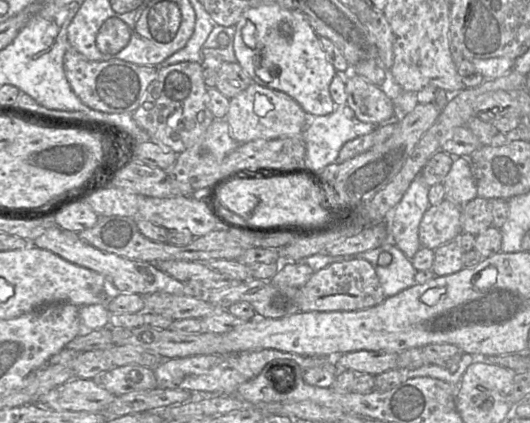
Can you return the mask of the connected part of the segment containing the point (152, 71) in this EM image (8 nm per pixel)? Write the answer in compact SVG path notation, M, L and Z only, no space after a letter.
M69 47L64 56L64 71L74 93L90 108L105 113L133 113L143 103L159 67L137 65L121 59L92 61Z

